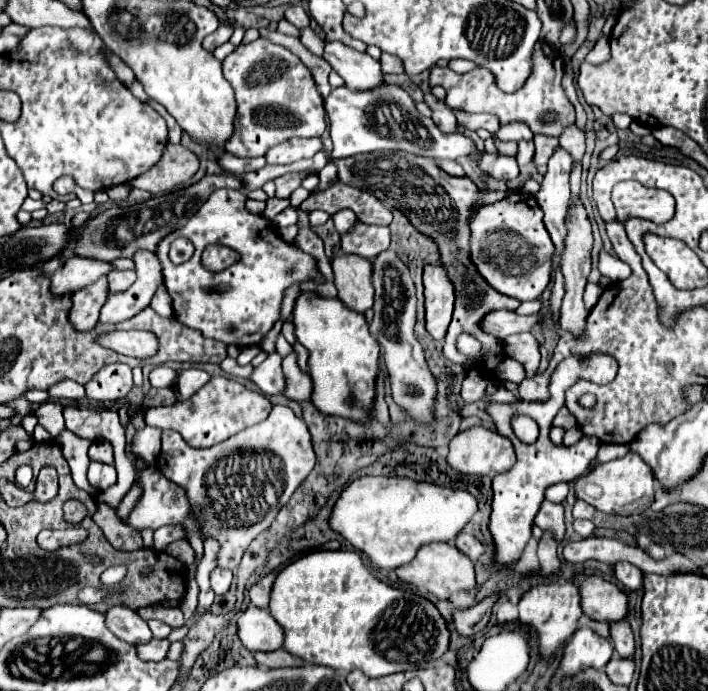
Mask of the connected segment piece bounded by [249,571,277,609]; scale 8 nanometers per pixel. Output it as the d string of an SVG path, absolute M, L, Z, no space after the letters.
M277 571L265 575L259 583L255 583L249 591L251 595L251 603L261 607L261 609L269 609L269 595L271 595L271 589L273 589L273 581L277 577Z

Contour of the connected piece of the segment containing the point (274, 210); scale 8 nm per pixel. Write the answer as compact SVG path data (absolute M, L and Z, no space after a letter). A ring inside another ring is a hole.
M277 197L267 199L265 203L267 203L267 207L265 207L265 211L263 211L263 217L267 217L269 221L271 221L275 215L279 215L283 209L289 207L289 201L285 201L285 199L277 199Z

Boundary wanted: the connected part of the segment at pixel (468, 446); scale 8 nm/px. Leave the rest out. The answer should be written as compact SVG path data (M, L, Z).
M481 425L477 427L469 427L465 431L459 431L451 443L449 443L449 455L447 455L449 465L465 475L497 475L503 471L509 471L515 465L515 451L513 445L507 437L499 435L497 431L485 429Z

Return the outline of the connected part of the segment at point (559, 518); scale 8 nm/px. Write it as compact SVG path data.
M543 501L535 523L543 529L543 531L553 531L555 539L561 543L563 535L565 535L565 525L563 525L563 505L551 503L551 501Z

